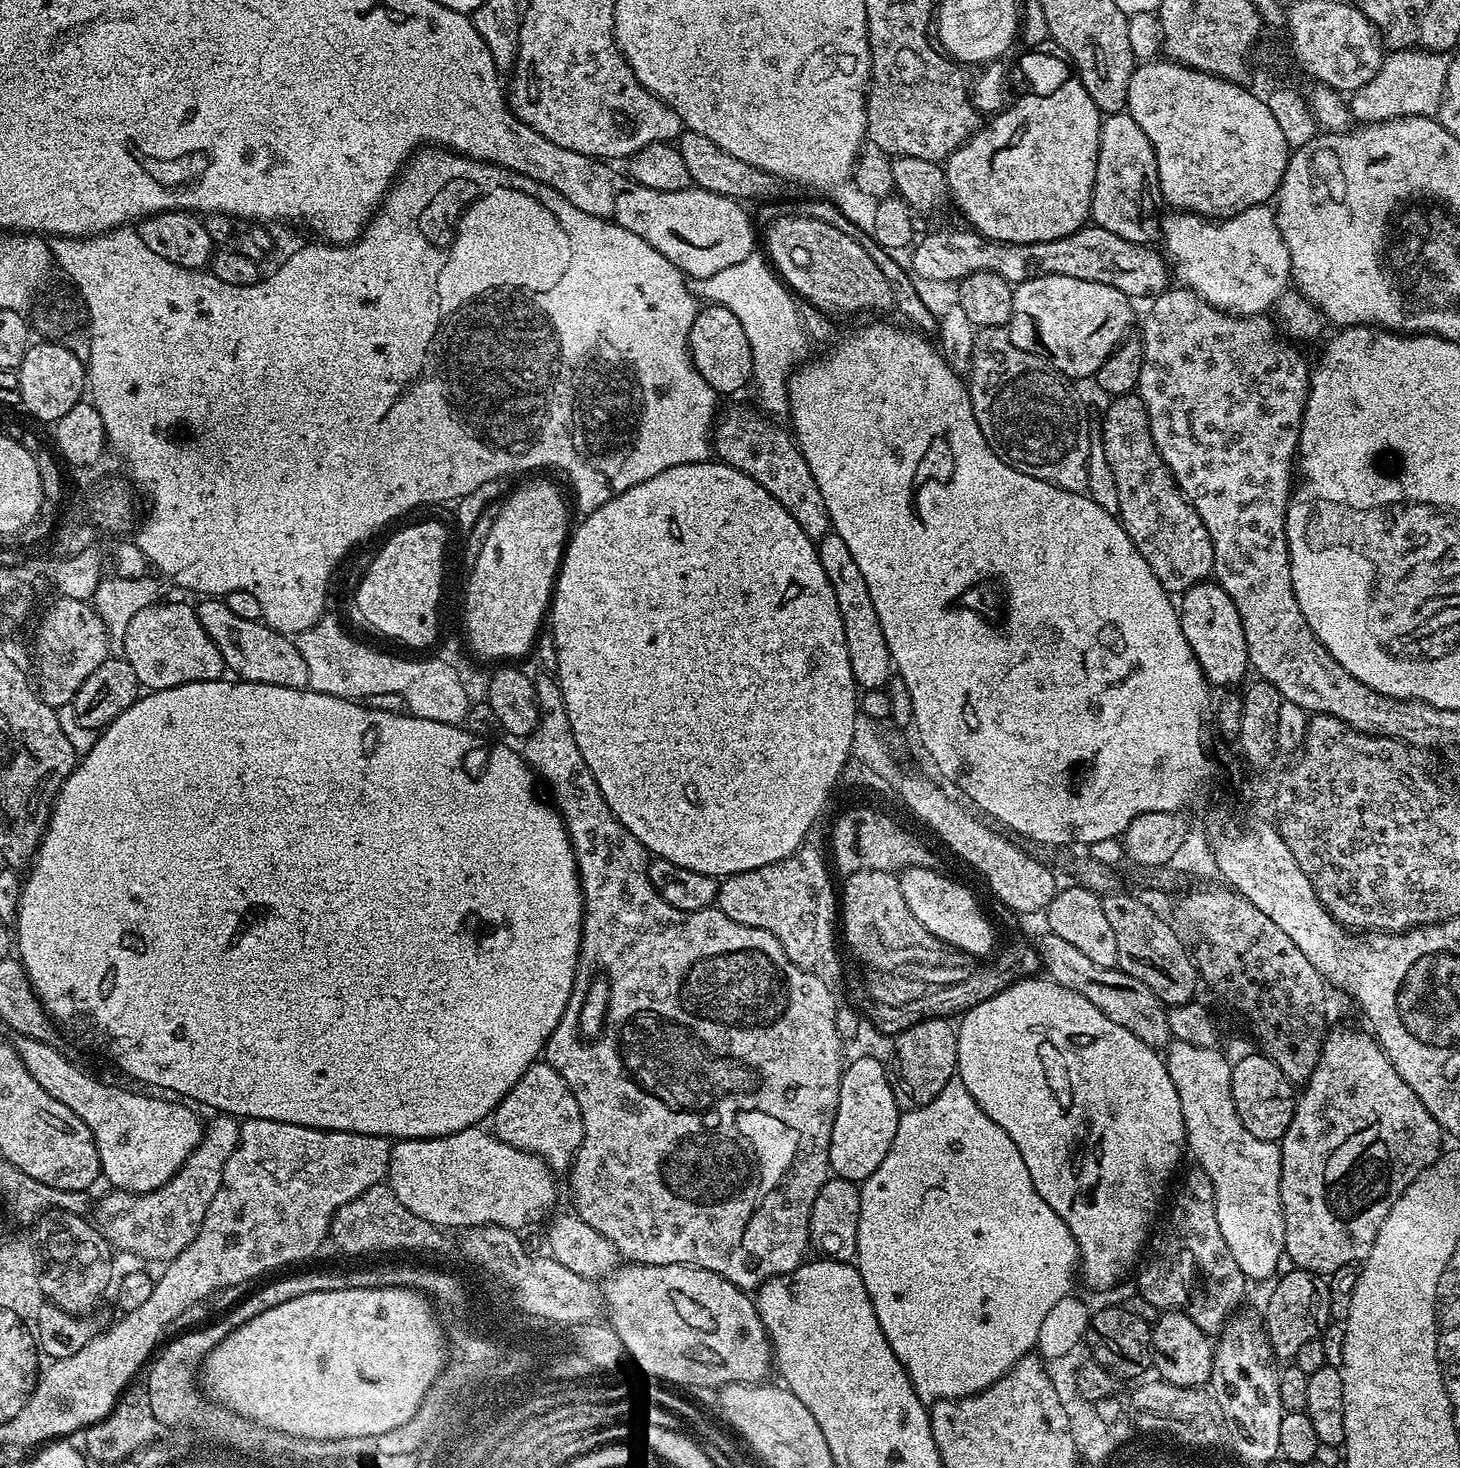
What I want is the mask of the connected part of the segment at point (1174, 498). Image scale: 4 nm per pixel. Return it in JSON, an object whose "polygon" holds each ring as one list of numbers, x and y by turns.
{"polygon":[[1129,394,1117,396,1111,401,1108,413,1104,416,1102,431,1104,434,1104,449,1106,462,1110,462,1110,470,1114,470,1114,482,1118,486,1118,517,1123,524,1128,539,1146,558,1150,570,1154,570,1154,578,1162,582,1162,586,1169,594,1182,594,1190,586,1201,584,1213,575,1214,546,1202,518,1194,510,1194,506,1182,494,1172,477,1172,471,1166,466,1162,454,1154,446,1154,438,1150,434,1150,422,1139,395]]}

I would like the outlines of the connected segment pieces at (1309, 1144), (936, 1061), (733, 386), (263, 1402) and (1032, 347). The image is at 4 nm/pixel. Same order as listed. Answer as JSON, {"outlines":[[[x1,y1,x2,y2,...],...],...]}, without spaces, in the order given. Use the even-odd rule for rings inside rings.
{"outlines":[[[1340,1028,1337,1032,1329,1031,1324,1038,1324,1044,1320,1048,1318,1066,1314,1066,1314,1074,1310,1074,1307,1084,1303,1085,1298,1096,1298,1103,1294,1110,1294,1118,1286,1130,1286,1134,1278,1142,1280,1145,1280,1201,1282,1202,1282,1214,1284,1215,1284,1251,1293,1258,1297,1269,1317,1274,1331,1274,1347,1264,1359,1265,1370,1254,1374,1238,1378,1238,1378,1230,1382,1222,1386,1222,1386,1214,1390,1214,1390,1206,1398,1202,1398,1198,1426,1170,1442,1155,1440,1148,1440,1136,1442,1129,1438,1122,1422,1106,1422,1102,1406,1086,1406,1082,1394,1070,1390,1058,1380,1049,1380,1043,1376,1037,1367,1031,1359,1032,1356,1028]],[[923,1018,904,1032,897,1033,894,1039,896,1052,890,1061,890,1079,896,1104,901,1110,909,1112,934,1102,934,1098,942,1094,942,1086,957,1075,958,1042,953,1021,951,1024,948,1020]],[[708,304,697,311,694,318,694,326,690,326,688,335,688,349,692,355,692,364,710,382,710,386,717,394,724,392,740,392,744,387,749,387,752,380,752,351,750,350,750,341,746,339,746,330,742,330,742,322,726,306,721,304]],[[351,1288,350,1290,326,1290,302,1294,302,1298,290,1298,282,1306,274,1306,258,1314,242,1326,238,1326,224,1341,218,1342,202,1365,204,1388,208,1391,207,1399,217,1405,223,1405,236,1416,253,1420,264,1428,285,1432,305,1438,323,1438,327,1441,359,1442,364,1437,375,1438,408,1423,414,1418,425,1395,445,1369,446,1348,444,1352,444,1332,436,1321,437,1313,430,1312,414,1288]],[[1062,274,1029,276,1026,282,1015,285,1014,310,1006,331,1014,346,1035,356,1043,356,1064,376,1092,378,1108,355,1120,347,1131,333,1128,331,1132,328,1132,304,1133,301,1122,290,1102,286,1102,282,1082,282,1082,278,1066,278]]]}

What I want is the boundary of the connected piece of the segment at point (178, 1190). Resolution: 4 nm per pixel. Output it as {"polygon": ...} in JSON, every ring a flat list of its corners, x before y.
{"polygon":[[216,1114,213,1117,212,1121,210,1119,207,1121,206,1131,200,1140,200,1145,193,1150,190,1158,186,1158,186,1162,178,1170,178,1174,174,1174,174,1178,170,1178,170,1182,166,1182,166,1186,153,1192,112,1190,109,1191,109,1196,101,1198,100,1205,98,1203,95,1205,94,1223,100,1233,108,1239,113,1249,119,1250,121,1253,132,1253,144,1262,149,1262,149,1260,167,1262,178,1254,182,1254,182,1250,186,1250,186,1246,190,1246,190,1242,194,1242,194,1238,210,1210,210,1204,214,1202,214,1196,218,1194,226,1162,230,1158,230,1154,234,1154,234,1150,240,1145,241,1121,237,1117,227,1114]]}

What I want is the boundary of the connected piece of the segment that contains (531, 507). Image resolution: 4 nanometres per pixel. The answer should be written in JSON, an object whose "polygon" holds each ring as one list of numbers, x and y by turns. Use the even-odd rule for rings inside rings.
{"polygon":[[532,480,515,488,499,505,500,513,491,527,490,538,483,545,478,562,470,567,468,589,464,592,467,647,488,660,500,660,496,662,512,662,515,656,533,651,570,539,568,504,558,485]]}

